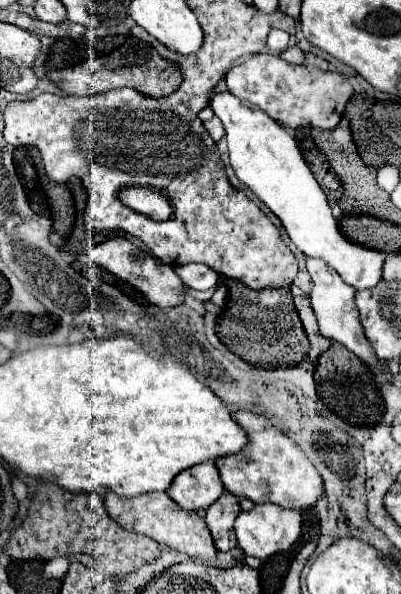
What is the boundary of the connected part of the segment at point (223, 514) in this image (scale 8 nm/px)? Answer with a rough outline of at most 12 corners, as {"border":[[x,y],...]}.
{"border":[[224,492],[208,510],[206,524],[220,552],[238,546],[232,524],[240,502]]}

